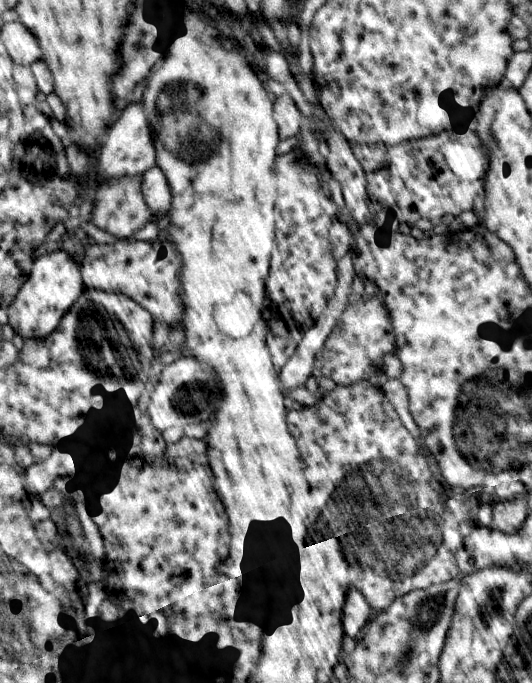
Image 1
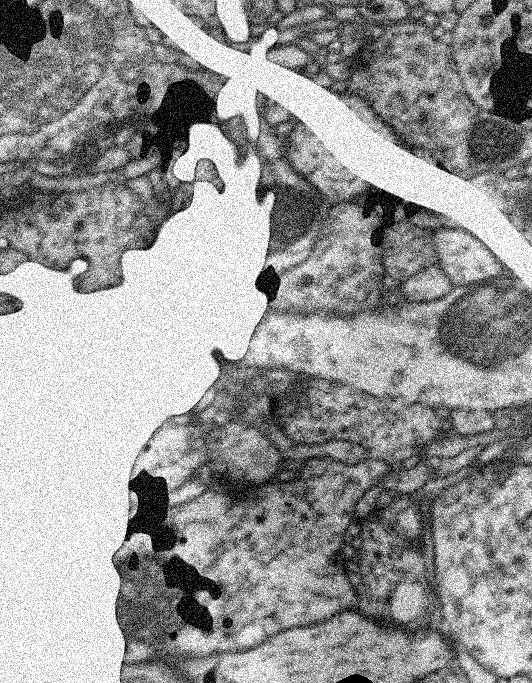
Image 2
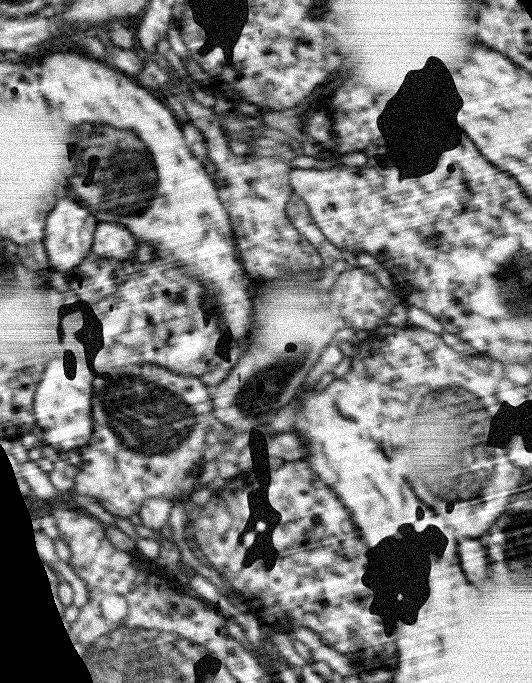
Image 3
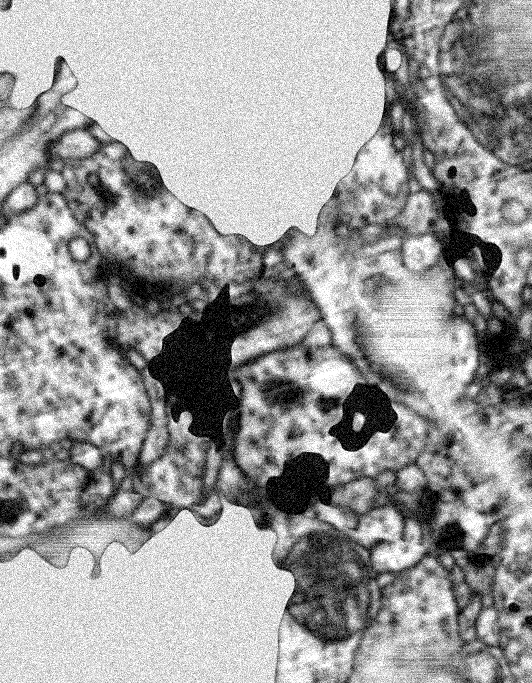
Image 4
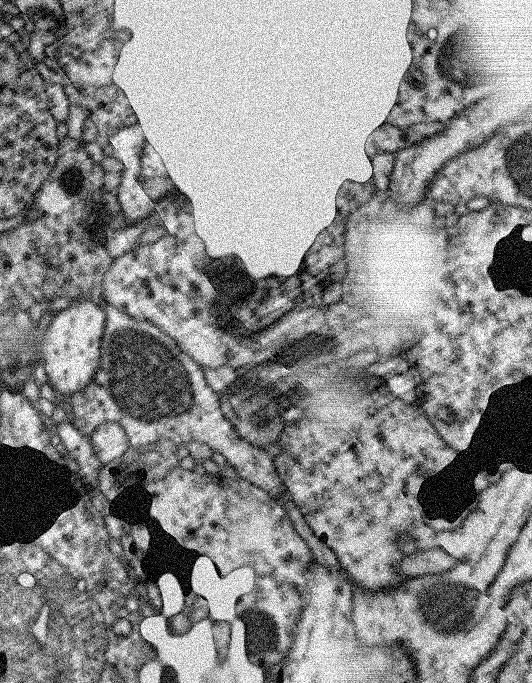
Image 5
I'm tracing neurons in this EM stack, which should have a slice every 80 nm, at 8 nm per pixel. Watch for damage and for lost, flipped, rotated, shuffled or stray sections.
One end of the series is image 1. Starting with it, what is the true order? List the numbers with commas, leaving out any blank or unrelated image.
1, 2, 3, 4, 5

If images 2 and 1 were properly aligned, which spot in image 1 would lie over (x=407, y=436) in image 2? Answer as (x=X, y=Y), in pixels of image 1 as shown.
(x=311, y=187)

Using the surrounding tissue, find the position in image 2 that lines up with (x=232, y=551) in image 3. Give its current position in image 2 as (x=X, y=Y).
(x=97, y=217)

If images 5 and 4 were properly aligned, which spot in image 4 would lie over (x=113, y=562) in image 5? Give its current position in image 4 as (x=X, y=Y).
(x=423, y=136)

